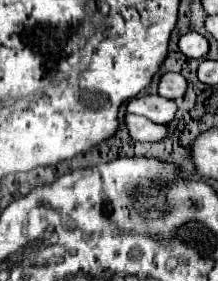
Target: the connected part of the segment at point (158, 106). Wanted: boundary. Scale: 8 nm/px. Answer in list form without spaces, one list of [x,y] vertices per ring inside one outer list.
[[[156,94],[156,96],[142,96],[142,98],[130,100],[128,112],[146,116],[148,120],[152,120],[156,124],[170,124],[178,112],[178,106],[176,106],[176,102],[166,100]]]

